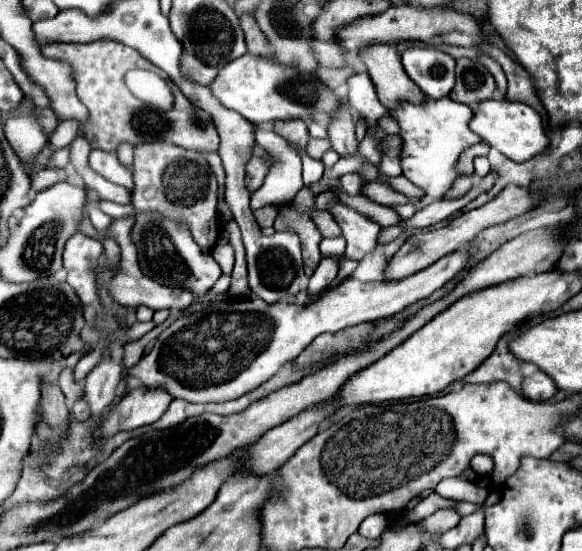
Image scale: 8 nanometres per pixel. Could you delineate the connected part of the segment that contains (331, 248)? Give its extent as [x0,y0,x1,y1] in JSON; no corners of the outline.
[321,237,345,255]

